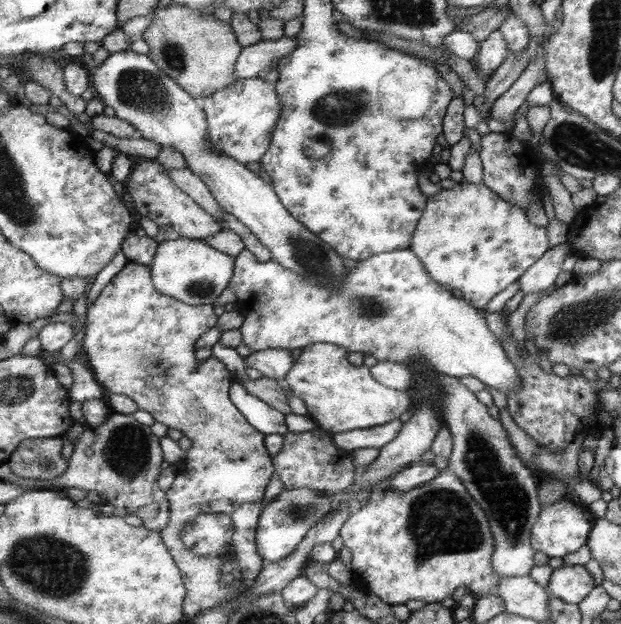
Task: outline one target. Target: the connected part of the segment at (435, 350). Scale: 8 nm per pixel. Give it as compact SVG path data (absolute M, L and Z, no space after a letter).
M409 248L402 251L389 251L380 252L378 255L370 256L362 261L357 261L355 267L346 269L346 275L340 282L340 287L334 291L331 288L323 287L322 285L311 284L306 278L299 276L298 273L291 271L290 269L283 268L283 265L277 264L271 259L265 262L258 262L247 249L242 249L235 257L235 264L233 270L233 276L227 284L233 290L233 294L236 296L234 308L238 309L243 316L243 322L238 327L238 331L241 335L241 342L252 351L265 351L268 349L286 349L287 351L295 350L297 348L304 348L310 344L315 343L327 343L339 345L340 348L347 350L347 352L358 352L361 355L373 357L377 363L387 361L393 363L399 363L406 366L416 366L418 368L427 368L432 372L452 376L455 378L472 378L477 379L483 385L492 386L497 388L506 394L509 391L516 391L521 384L521 377L518 376L517 368L514 367L514 363L511 363L510 358L507 358L505 350L502 345L495 338L495 335L489 331L485 318L483 317L483 310L476 309L474 305L470 305L466 300L453 297L450 289L446 289L438 281L435 281L430 273L426 271L426 267L422 264L422 261L418 259L410 251Z

